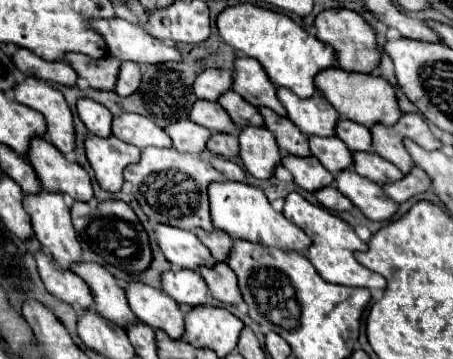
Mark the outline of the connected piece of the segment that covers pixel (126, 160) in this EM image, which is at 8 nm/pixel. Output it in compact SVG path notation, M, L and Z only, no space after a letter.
M116 137L86 139L86 155L96 173L98 185L108 193L118 193L124 183L122 171L140 161L140 149Z

